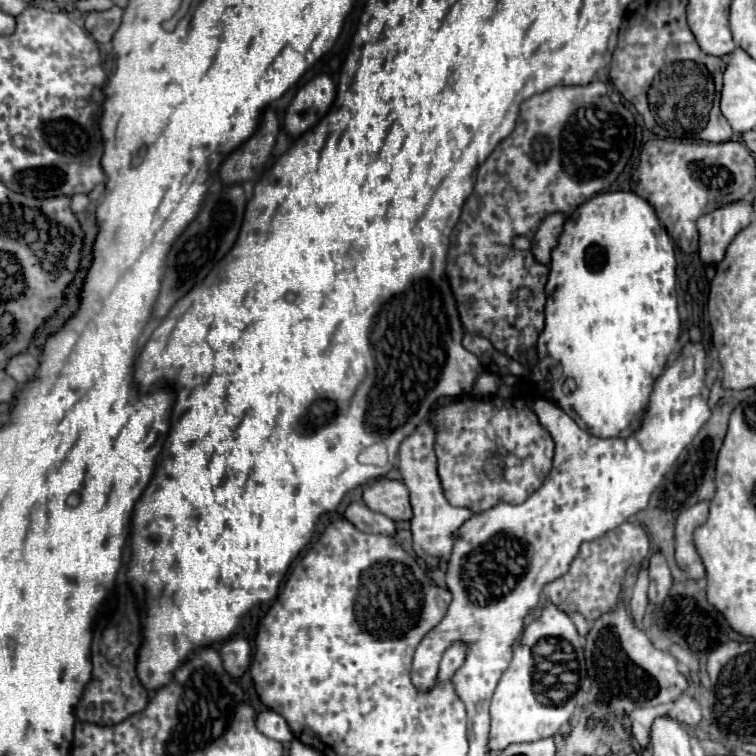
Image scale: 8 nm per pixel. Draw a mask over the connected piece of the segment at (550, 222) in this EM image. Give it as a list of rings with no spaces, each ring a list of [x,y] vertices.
[[[562,212],[548,214],[544,218],[544,222],[540,224],[540,228],[538,228],[536,236],[534,236],[534,242],[532,242],[532,254],[542,264],[550,262],[550,252],[558,244],[558,238],[560,238],[560,234],[564,230],[564,224],[566,224],[566,216]]]

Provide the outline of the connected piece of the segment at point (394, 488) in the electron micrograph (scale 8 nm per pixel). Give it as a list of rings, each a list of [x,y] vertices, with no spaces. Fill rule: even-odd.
[[[380,478],[364,488],[362,498],[370,510],[380,512],[390,520],[410,520],[412,516],[408,488],[398,480]]]

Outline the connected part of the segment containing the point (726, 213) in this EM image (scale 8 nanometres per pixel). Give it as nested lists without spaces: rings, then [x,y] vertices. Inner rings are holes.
[[[738,200],[700,216],[696,222],[700,232],[702,262],[720,262],[734,236],[752,222],[752,204]]]

